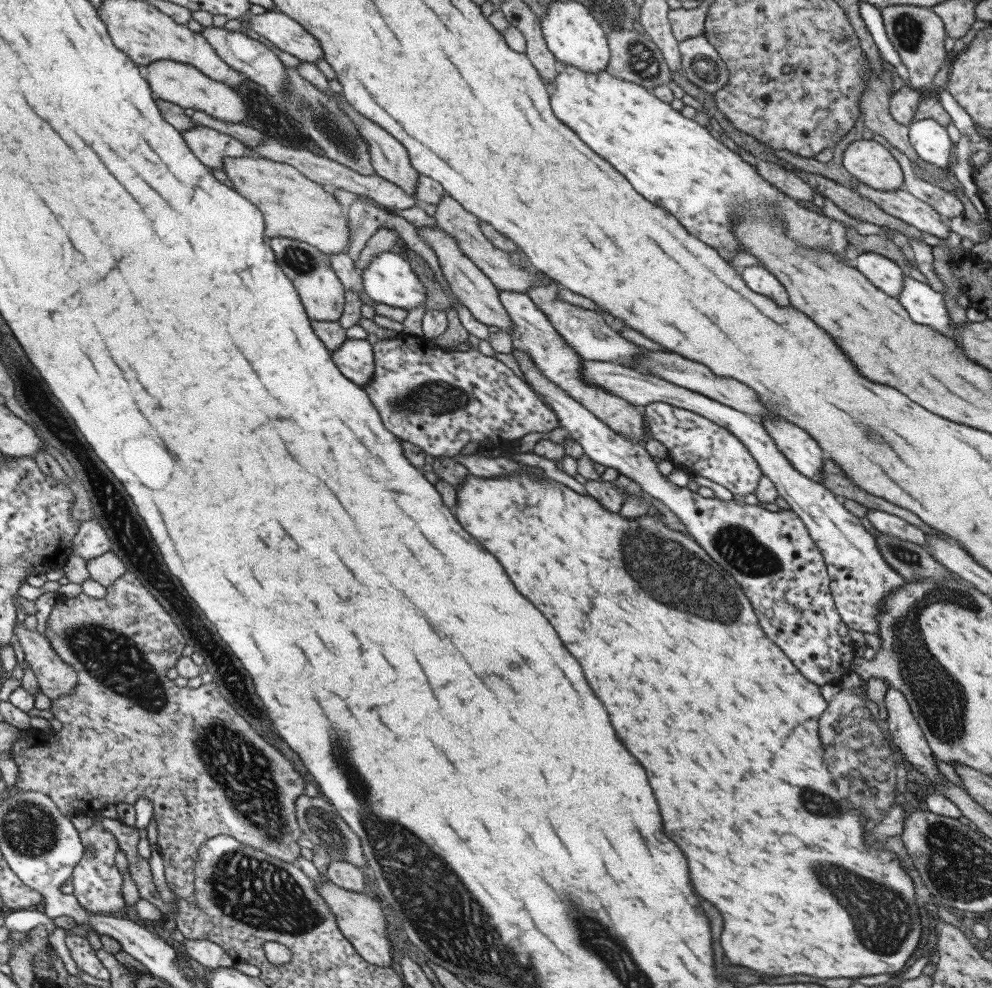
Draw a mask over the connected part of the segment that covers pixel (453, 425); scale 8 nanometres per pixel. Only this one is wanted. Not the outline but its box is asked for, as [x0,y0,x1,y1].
[361,334,558,458]

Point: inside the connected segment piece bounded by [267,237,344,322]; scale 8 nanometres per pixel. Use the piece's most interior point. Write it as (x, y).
(321, 294)

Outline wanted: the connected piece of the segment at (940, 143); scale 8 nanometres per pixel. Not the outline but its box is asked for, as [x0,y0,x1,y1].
[908,118,953,169]

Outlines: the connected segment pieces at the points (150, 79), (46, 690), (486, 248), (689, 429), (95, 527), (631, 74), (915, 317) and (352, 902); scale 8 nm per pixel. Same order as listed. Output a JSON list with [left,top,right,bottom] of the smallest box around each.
[[147,60,246,124],[13,622,77,700],[434,194,550,292],[640,401,762,498],[69,518,110,561],[605,30,671,91],[896,275,949,335],[315,880,393,968]]

